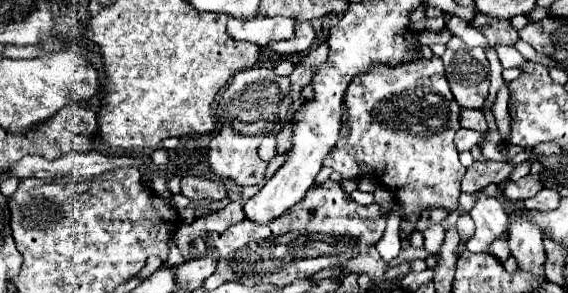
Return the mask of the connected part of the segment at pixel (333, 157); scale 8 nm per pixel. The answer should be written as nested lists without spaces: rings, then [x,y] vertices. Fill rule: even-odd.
[[[439,57],[419,59],[399,69],[381,65],[371,73],[363,73],[347,89],[347,109],[349,133],[327,155],[325,167],[341,173],[343,179],[359,179],[363,177],[359,165],[365,163],[371,167],[375,181],[383,183],[391,177],[389,187],[395,191],[403,211],[423,211],[427,207],[457,209],[465,167],[459,161],[453,137],[461,129],[461,107],[451,97]]]

